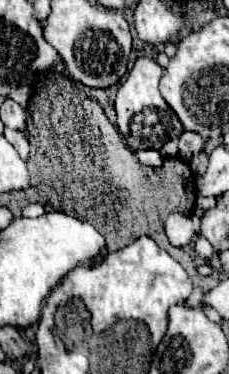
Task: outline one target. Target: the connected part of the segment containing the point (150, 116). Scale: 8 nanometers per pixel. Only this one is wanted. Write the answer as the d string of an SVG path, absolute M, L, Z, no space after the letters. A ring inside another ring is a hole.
M138 58L128 78L124 80L124 84L120 86L116 94L116 104L114 104L116 106L116 126L126 146L132 152L146 150L146 148L160 150L170 138L176 138L184 132L184 126L182 122L178 122L178 116L174 114L174 110L170 110L166 100L160 96L158 84L160 84L162 74L164 74L164 68L160 68L152 58ZM138 114L142 116L142 120L138 118L138 122L134 122L134 116Z

